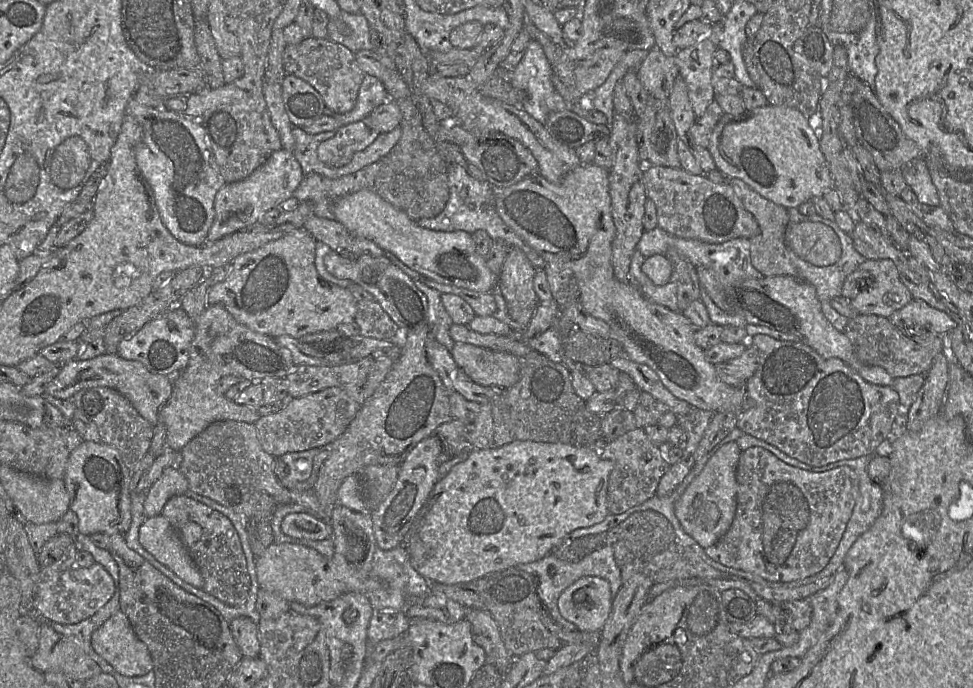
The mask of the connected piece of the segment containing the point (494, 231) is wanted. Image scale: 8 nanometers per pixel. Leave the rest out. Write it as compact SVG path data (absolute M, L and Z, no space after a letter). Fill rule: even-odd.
M450 164L447 167L447 177L449 186L449 200L444 210L436 217L422 218L417 220L417 224L423 228L435 231L465 231L473 234L478 230L486 231L493 241L501 240L509 248L516 247L521 249L528 257L531 264L538 270L544 267L544 260L541 256L529 247L512 229L510 229L499 216L495 206L495 189L486 180L478 180L471 177L468 172L460 165ZM461 189L468 190L465 199L459 195ZM469 203L475 204L474 209L468 207Z

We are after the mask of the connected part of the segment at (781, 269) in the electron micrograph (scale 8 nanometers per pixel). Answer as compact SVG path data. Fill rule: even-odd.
M726 178L726 180L743 202L745 209L755 217L760 227L760 233L750 239L750 257L753 266L764 277L792 276L800 278L799 271L790 260L785 248L785 231L789 221L787 208L764 198L741 179Z

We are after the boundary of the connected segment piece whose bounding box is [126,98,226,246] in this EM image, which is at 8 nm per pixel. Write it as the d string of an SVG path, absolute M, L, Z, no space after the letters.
M132 98L127 113L133 115L142 127L135 159L141 176L153 191L163 223L179 241L190 246L204 245L215 219L215 196L226 185L204 127L182 112L163 106L144 106Z

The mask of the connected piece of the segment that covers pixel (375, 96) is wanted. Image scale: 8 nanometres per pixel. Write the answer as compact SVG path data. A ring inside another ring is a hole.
M365 74L354 108L344 114L337 114L326 108L324 115L333 116L341 126L344 126L363 120L375 108L389 99L389 95L382 82L374 76Z

